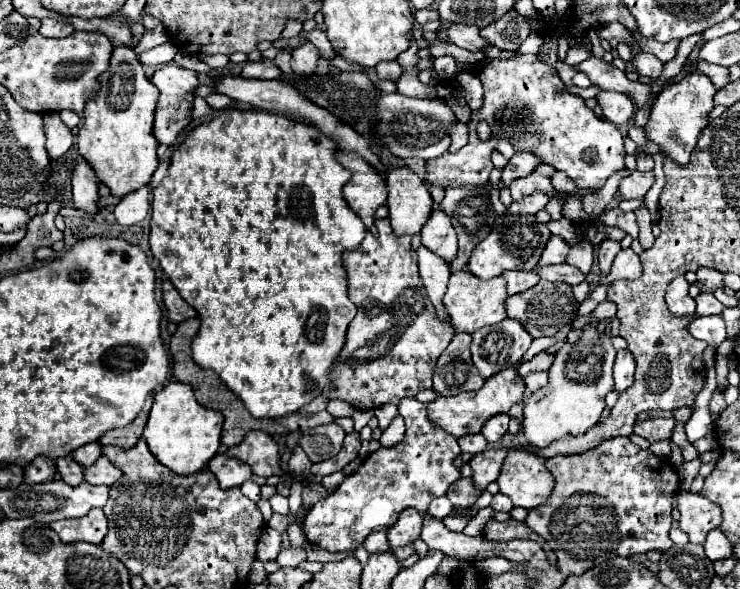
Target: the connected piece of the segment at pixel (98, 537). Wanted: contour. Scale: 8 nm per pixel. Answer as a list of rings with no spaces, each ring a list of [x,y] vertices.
[[[92,509],[86,517],[80,517],[80,519],[52,521],[50,527],[58,533],[62,543],[86,541],[86,543],[100,545],[102,539],[106,537],[106,531],[108,531],[106,515],[102,509]]]

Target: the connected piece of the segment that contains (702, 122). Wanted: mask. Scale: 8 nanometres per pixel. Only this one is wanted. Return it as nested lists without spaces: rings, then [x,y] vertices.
[[[696,71],[672,87],[664,87],[662,95],[654,101],[650,121],[644,127],[648,141],[658,145],[660,153],[674,163],[688,165],[690,155],[698,143],[698,135],[708,125],[708,115],[714,109],[714,93],[716,89],[712,81]]]

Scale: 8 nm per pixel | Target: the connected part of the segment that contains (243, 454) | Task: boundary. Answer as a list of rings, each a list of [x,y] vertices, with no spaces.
[[[250,431],[240,445],[226,449],[226,455],[236,457],[242,463],[248,463],[254,475],[260,475],[260,477],[282,475],[278,445],[264,431]]]

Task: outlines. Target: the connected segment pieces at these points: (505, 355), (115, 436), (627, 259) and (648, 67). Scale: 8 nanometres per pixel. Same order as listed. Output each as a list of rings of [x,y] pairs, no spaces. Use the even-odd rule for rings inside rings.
[[[504,319],[492,327],[472,333],[472,363],[482,379],[512,367],[528,351],[532,337],[514,319]]]
[[[136,421],[132,427],[106,431],[106,433],[98,439],[98,443],[100,443],[102,447],[104,447],[104,445],[116,445],[116,447],[122,447],[122,449],[130,449],[130,447],[136,445],[136,441],[140,439],[142,427],[144,427],[144,425],[138,425],[138,421]]]
[[[622,249],[610,269],[610,275],[606,277],[608,281],[616,281],[616,279],[636,279],[642,275],[642,267],[640,267],[640,257],[632,251],[632,249]]]
[[[640,51],[632,57],[630,63],[638,71],[638,75],[652,77],[652,79],[658,79],[662,75],[662,69],[664,69],[664,63],[660,63],[660,59],[656,59],[650,53],[640,53]]]

